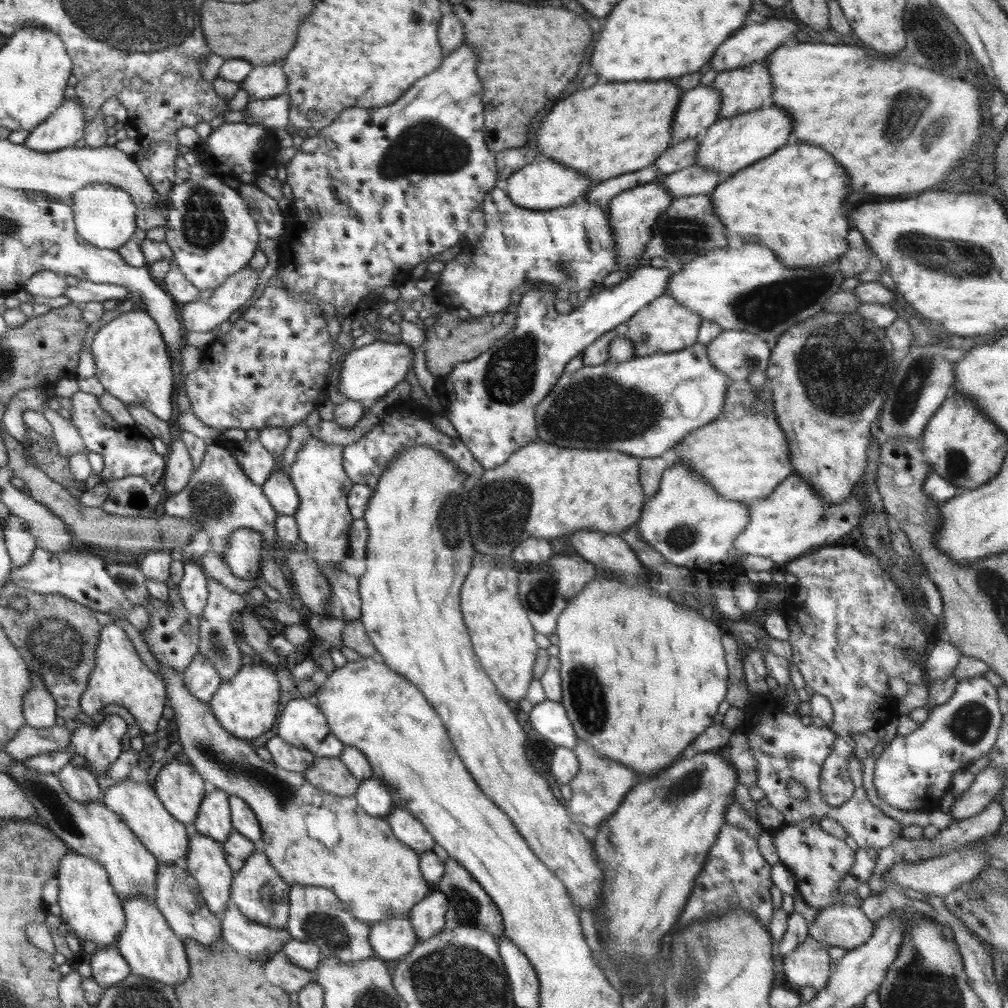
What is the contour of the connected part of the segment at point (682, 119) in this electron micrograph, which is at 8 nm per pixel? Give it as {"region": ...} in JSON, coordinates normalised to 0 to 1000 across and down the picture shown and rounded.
{"region":[[[692,84],[677,93],[666,125],[666,141],[671,143],[701,128],[712,120],[715,95],[705,84]]]}

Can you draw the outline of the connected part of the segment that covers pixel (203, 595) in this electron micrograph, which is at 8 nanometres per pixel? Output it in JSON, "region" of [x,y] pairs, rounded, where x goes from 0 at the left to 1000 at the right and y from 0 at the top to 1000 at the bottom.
{"region":[[[184,557],[181,575],[176,579],[179,585],[181,601],[196,613],[204,601],[207,585],[205,569],[196,557]]]}

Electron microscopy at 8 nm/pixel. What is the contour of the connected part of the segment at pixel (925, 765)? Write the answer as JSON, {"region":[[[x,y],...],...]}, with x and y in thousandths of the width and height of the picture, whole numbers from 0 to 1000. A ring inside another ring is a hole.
{"region":[[[974,671],[951,676],[947,684],[937,699],[923,704],[921,713],[907,726],[895,731],[889,728],[869,753],[867,780],[872,792],[883,800],[916,807],[931,805],[935,790],[943,784],[944,770],[986,740],[995,713],[989,682]]]}

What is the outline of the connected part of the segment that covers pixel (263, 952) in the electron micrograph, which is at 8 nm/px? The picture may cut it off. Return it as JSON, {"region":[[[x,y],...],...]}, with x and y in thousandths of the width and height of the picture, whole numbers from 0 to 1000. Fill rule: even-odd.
{"region":[[[230,893],[217,912],[219,931],[240,948],[259,956],[280,943],[290,930],[284,921],[271,922],[248,914]]]}

